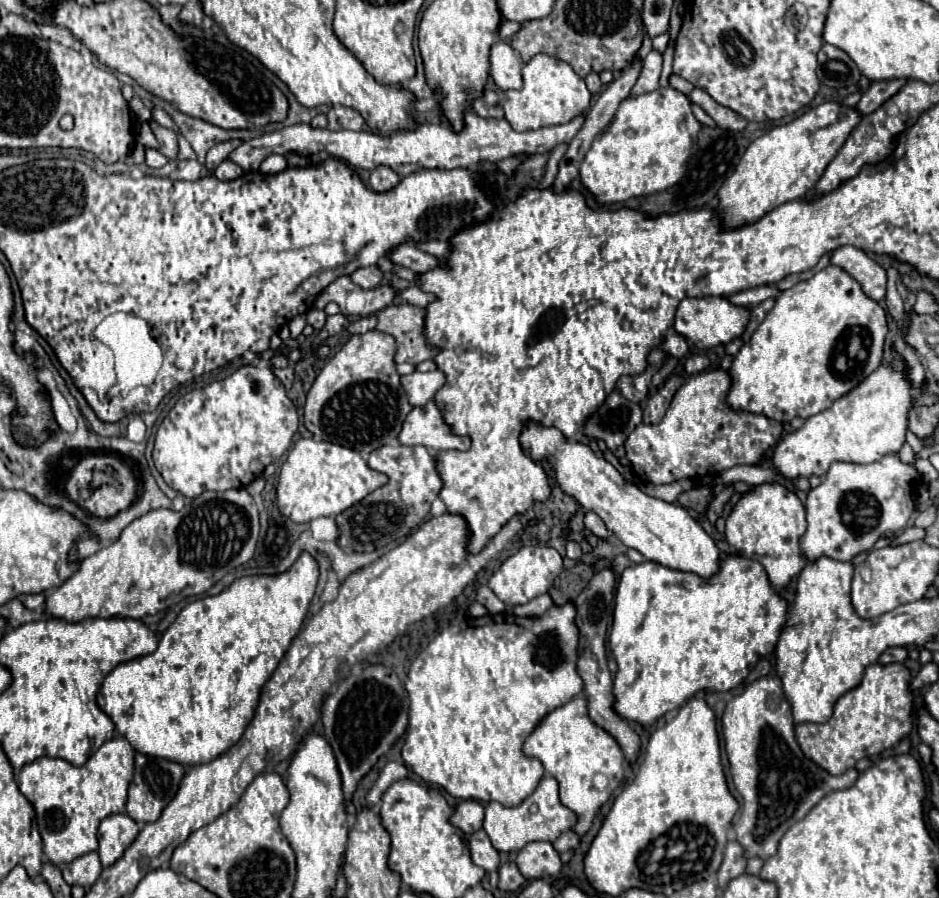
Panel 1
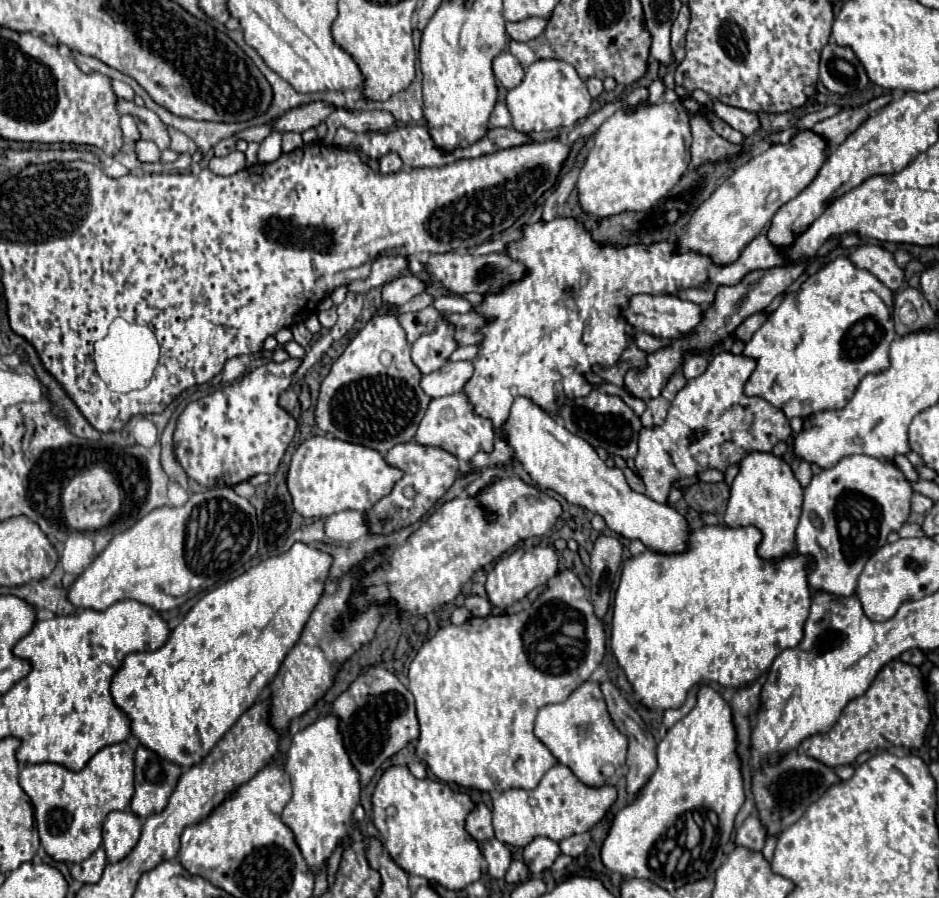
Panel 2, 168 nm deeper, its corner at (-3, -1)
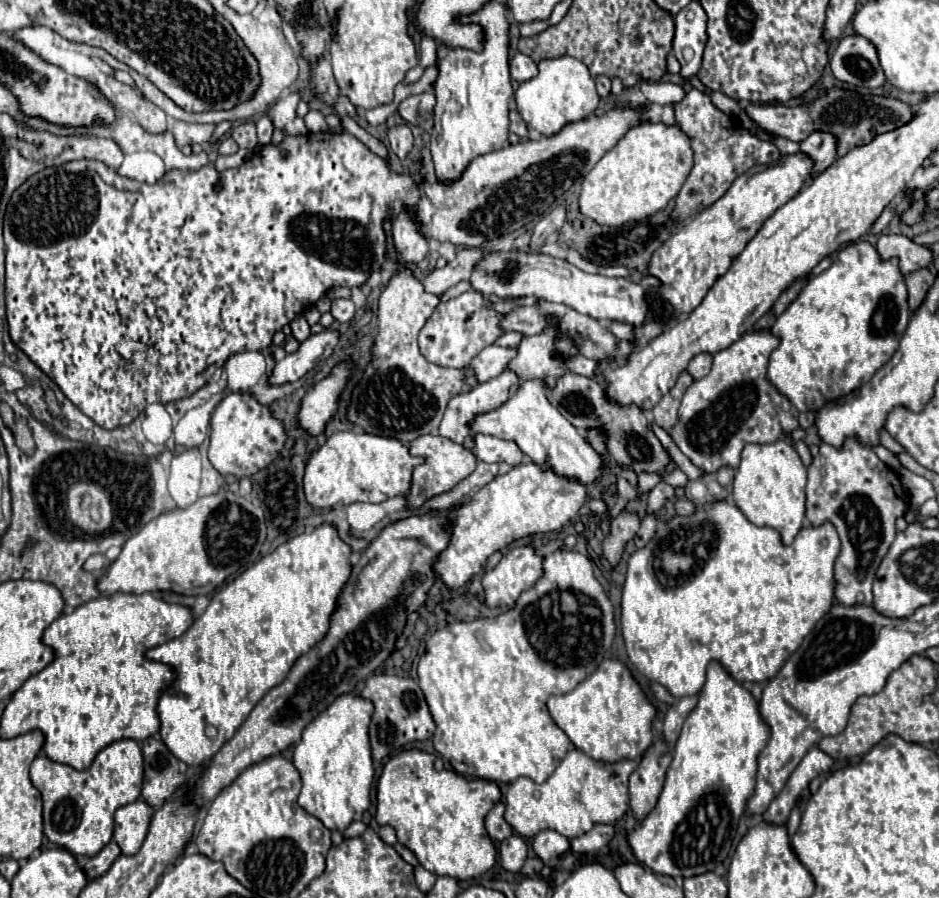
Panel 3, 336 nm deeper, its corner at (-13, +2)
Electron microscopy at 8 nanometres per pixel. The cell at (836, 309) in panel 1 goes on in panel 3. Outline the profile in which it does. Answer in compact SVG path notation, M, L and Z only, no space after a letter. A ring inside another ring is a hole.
M854 242L844 246L832 266L812 278L798 298L776 318L770 332L780 338L778 348L770 354L768 380L784 394L800 412L818 412L830 400L850 394L866 384L896 352L902 332L910 320L906 302L904 276L898 270L898 260L880 260L870 242Z

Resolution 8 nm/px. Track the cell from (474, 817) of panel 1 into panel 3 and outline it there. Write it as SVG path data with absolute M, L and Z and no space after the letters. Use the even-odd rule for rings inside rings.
M496 804L486 814L486 822L484 824L486 824L486 830L488 830L490 838L496 840L496 842L502 842L502 840L506 840L506 838L512 836L512 828L504 820L504 804Z

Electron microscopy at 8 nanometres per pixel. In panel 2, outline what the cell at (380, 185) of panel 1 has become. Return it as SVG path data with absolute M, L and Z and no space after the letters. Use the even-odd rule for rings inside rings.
M384 155L380 157L380 173L396 173L402 169L402 159L398 155Z

